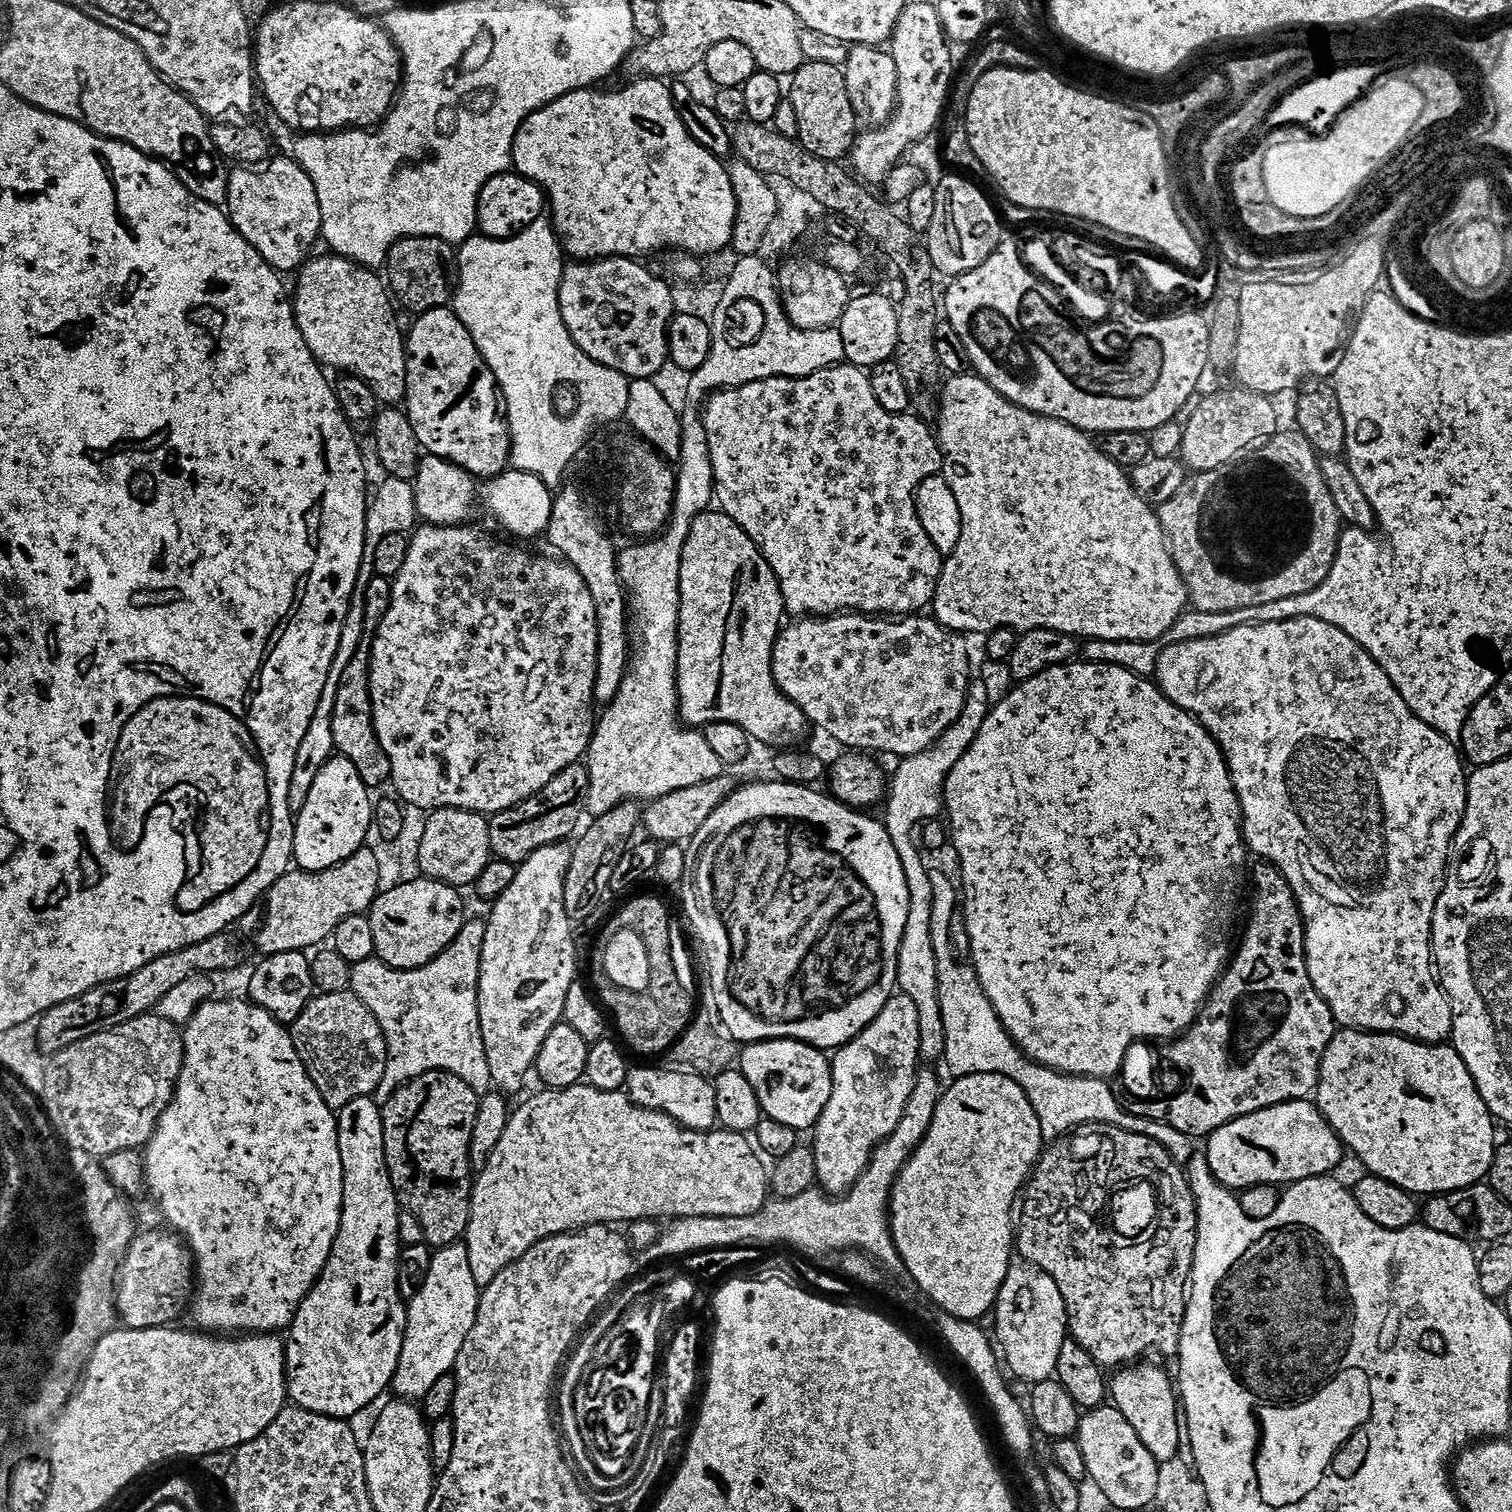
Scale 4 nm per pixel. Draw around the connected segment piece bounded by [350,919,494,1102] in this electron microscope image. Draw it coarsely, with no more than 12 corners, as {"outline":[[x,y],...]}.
{"outline":[[485,921],[421,968],[352,965],[388,1043],[386,1102],[427,1072],[493,1091]]}

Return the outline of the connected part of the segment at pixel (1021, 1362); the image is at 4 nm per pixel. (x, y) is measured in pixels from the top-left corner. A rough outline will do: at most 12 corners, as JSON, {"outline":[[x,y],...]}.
{"outline":[[1013,1263],[996,1299],[1007,1371],[1053,1379],[1070,1336],[1058,1282]]}

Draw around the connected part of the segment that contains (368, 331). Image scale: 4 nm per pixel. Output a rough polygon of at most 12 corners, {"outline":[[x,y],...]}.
{"outline":[[307,261],[294,292],[310,352],[333,371],[408,372],[373,269]]}

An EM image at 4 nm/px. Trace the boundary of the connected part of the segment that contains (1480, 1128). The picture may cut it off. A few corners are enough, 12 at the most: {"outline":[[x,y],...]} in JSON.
{"outline":[[1340,1030],[1315,1103],[1417,1198],[1489,1179],[1498,1124],[1447,1043]]}

